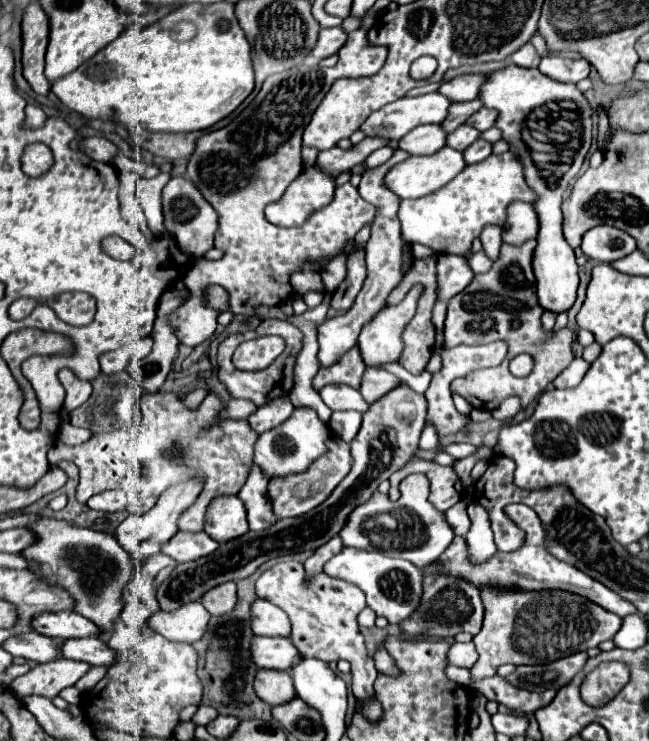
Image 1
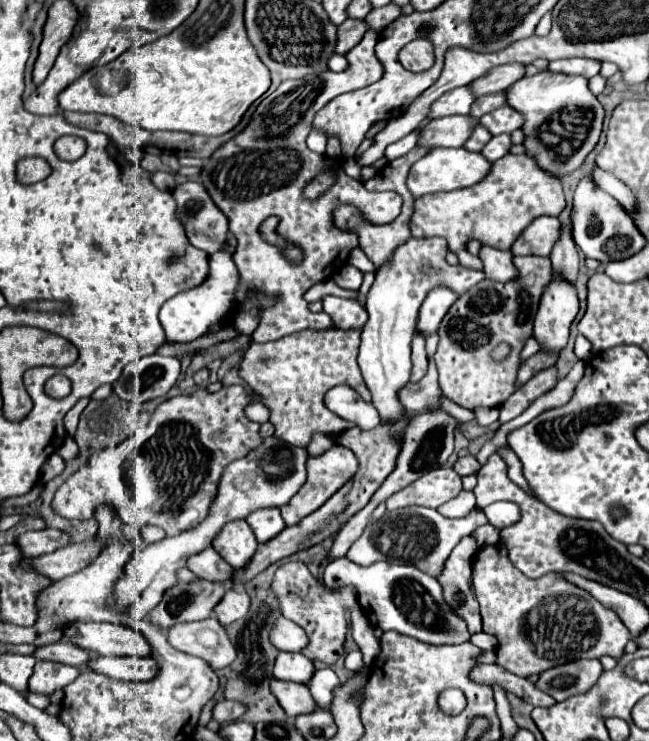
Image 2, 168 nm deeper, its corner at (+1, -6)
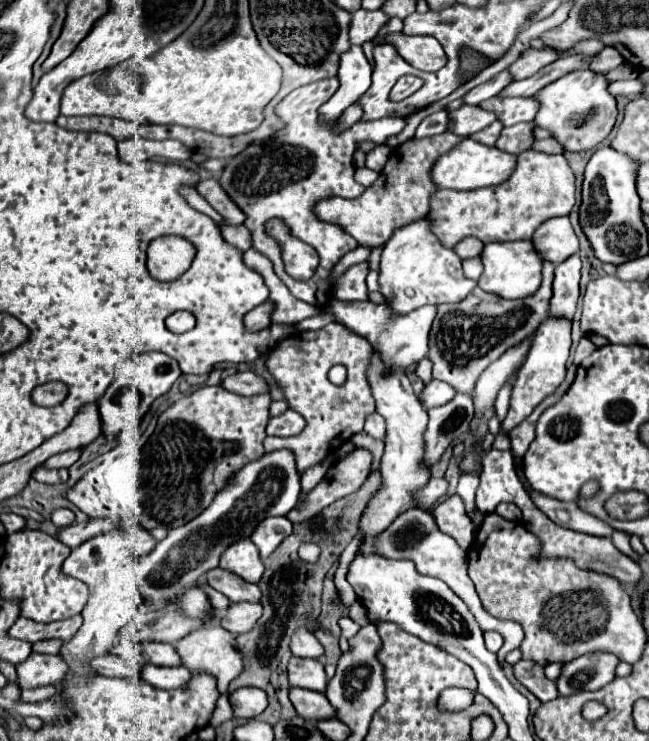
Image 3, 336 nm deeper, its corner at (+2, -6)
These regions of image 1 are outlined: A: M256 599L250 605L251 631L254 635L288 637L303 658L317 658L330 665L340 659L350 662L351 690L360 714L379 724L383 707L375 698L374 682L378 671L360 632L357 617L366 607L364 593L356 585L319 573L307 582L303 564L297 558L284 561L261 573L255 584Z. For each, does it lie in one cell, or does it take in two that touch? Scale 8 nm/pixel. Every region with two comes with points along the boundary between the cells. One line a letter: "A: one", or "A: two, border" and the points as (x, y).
A: two, border (256, 596), (267, 598), (287, 614), (290, 623), (289, 637)

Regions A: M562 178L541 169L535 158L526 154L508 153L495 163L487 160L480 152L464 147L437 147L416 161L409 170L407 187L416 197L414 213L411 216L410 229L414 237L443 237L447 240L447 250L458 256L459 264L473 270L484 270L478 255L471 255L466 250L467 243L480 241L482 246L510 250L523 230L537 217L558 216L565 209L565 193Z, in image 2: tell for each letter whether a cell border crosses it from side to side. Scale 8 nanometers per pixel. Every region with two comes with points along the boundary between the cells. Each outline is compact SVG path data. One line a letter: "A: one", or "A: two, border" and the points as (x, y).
A: two, border (492, 164), (487, 175), (476, 184), (454, 190), (431, 192), (416, 198)

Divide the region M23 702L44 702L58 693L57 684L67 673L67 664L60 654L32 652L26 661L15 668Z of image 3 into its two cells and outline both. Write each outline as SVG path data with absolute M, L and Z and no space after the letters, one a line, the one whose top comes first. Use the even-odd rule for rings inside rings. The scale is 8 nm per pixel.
M32 652L26 661L15 668L20 689L57 685L67 673L67 664L60 654Z
M57 685L37 687L35 689L20 689L20 700L23 702L44 702L58 693Z

